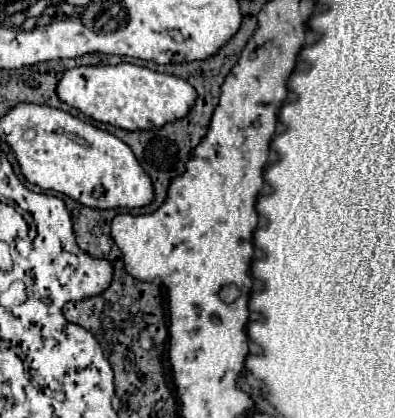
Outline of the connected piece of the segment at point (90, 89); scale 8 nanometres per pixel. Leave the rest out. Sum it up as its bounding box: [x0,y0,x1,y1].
[56,63,196,131]

